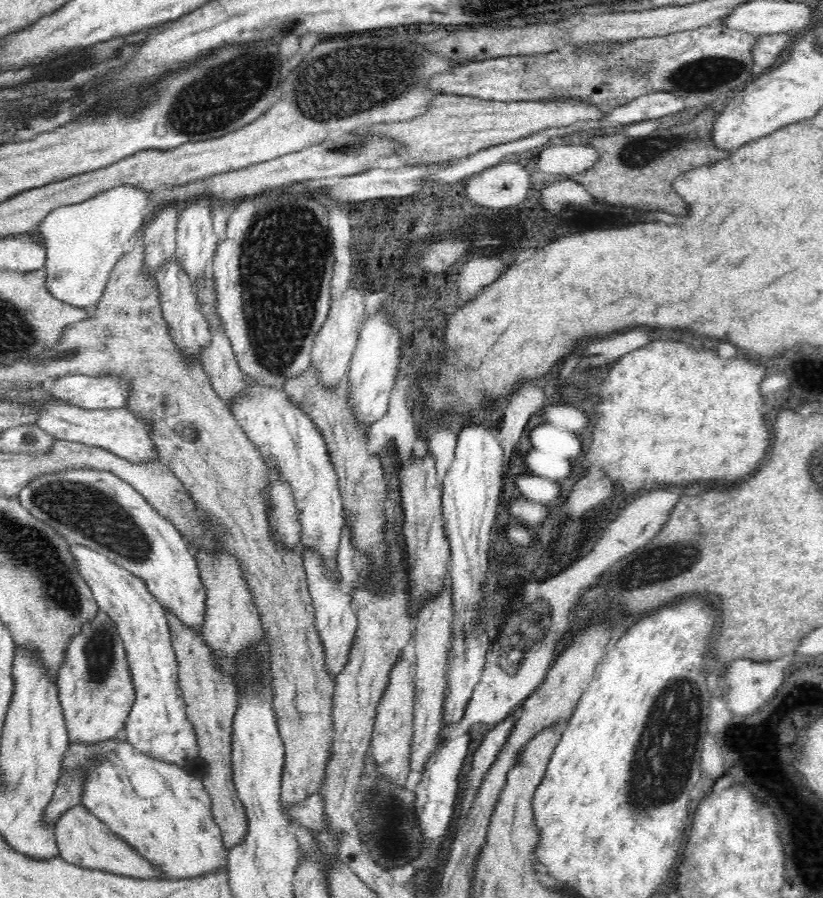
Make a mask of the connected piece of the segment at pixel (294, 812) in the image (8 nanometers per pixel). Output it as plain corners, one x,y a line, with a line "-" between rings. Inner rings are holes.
321,794
310,795
307,799
289,809
286,807
283,809
283,813
290,826
297,822
300,826
305,826
316,833
329,831

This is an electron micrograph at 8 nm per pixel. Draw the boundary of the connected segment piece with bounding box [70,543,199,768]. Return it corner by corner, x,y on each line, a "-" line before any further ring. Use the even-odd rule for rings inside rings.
70,543
70,553
74,556
75,564
78,566
78,573
91,588
99,610
116,623
116,628
120,633
120,637
122,637
122,643
124,643
135,688
135,699
125,722
124,739
132,745
132,748
150,758
164,760
184,768
186,764
199,757
199,746
197,745
192,723
187,719
187,705
179,685
178,661
170,639
170,625
169,620
166,618
165,609
148,592
142,579
130,575
130,572
114,564
103,554
73,543

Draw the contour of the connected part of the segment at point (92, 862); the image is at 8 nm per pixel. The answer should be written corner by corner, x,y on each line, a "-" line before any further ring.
84,805
73,806
58,817
55,822
57,847
62,860
80,867
103,870
135,879
167,879
147,860
144,860
135,848
114,834
98,817

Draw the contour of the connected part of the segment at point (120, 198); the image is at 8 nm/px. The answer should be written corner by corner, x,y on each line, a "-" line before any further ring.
128,184
110,188
90,200
56,208
38,224
36,229
40,231
44,239
47,252
45,258
46,288
54,299
90,310
100,302
111,272
122,254
127,252
130,242
134,239
134,234
146,222
150,222
152,216
157,212
157,208
149,201
149,194
147,190
140,190

